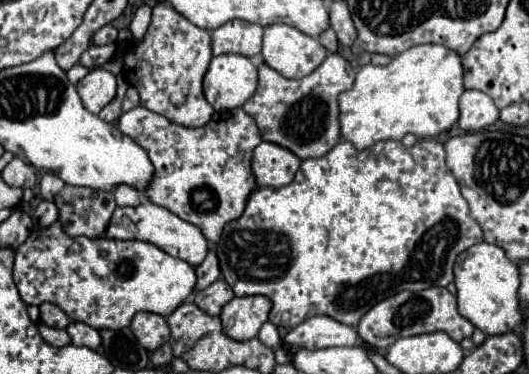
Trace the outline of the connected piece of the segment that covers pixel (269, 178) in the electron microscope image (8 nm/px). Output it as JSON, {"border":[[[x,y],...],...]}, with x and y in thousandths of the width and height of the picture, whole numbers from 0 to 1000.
{"border":[[[493,382],[478,409],[478,463],[490,500],[546,495],[569,441],[569,425],[516,382]]]}

